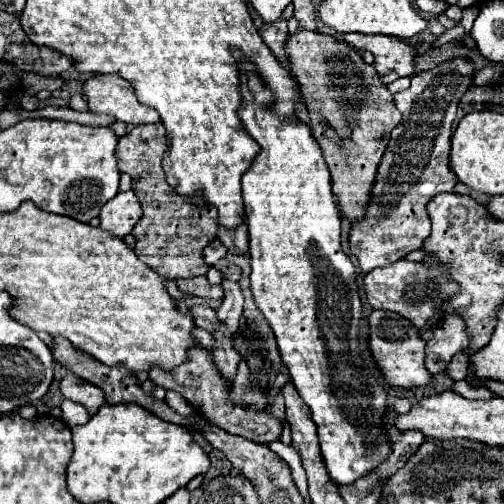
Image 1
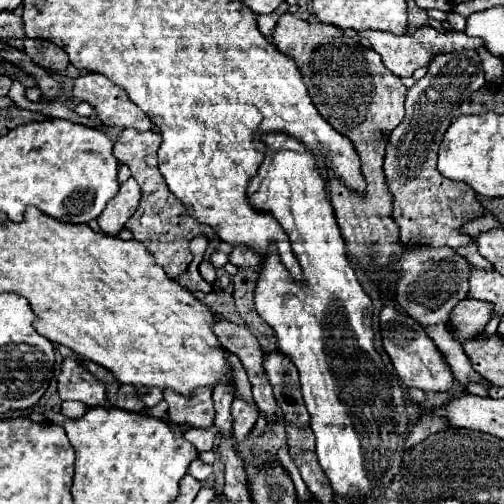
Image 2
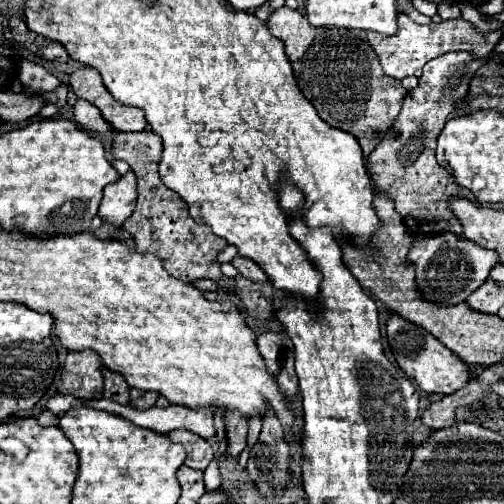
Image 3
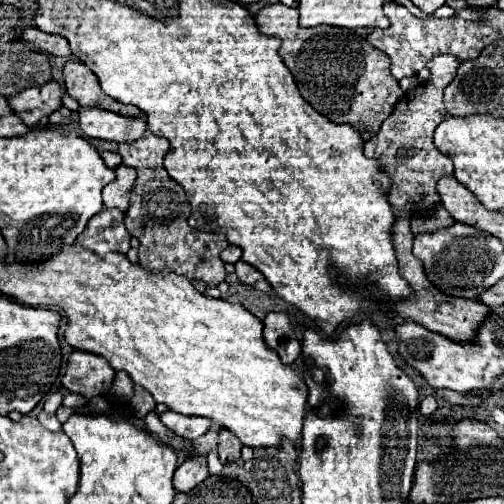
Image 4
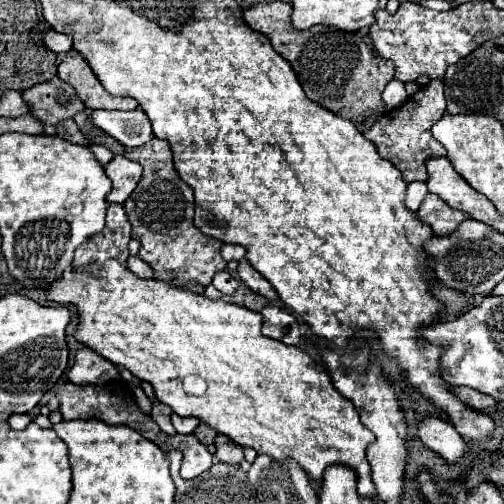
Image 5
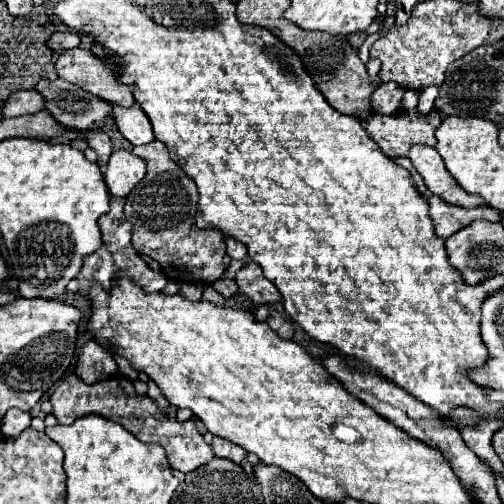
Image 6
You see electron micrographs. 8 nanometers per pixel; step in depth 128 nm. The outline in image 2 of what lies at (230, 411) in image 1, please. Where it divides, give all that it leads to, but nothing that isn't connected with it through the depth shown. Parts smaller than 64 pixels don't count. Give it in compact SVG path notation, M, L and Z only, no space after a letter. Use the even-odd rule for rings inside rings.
M198 388L192 398L184 398L176 392L164 390L164 400L168 402L168 424L186 424L190 428L212 428L214 406L212 390Z

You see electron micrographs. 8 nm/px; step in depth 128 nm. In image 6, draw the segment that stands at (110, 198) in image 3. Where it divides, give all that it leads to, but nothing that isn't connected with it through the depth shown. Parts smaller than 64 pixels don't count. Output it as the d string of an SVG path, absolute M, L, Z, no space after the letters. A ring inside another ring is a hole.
M128 150L112 152L106 170L106 186L112 196L126 196L146 174L146 164Z

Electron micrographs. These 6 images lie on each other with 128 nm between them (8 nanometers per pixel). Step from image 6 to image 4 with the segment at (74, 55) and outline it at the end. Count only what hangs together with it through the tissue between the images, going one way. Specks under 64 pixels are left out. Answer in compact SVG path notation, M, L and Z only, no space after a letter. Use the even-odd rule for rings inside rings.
M68 60L64 64L64 86L66 92L80 104L80 106L100 106L104 110L112 110L124 116L138 116L140 110L130 104L120 104L106 96L98 84L96 74L78 60Z

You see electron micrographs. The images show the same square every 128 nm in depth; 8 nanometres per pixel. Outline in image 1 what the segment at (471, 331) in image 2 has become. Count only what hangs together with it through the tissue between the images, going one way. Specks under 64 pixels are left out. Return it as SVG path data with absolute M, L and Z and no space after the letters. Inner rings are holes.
M448 314L434 330L426 346L426 368L432 374L444 372L456 352L464 352L470 346L466 324L460 316Z

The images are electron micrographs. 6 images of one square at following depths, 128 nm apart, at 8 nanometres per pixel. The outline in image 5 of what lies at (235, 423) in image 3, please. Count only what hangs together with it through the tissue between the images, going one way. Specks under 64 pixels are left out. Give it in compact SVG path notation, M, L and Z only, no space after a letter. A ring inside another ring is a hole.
M218 434L216 440L216 460L218 462L226 462L226 464L240 464L244 460L244 452L242 452L242 446L232 442L228 436L224 434Z

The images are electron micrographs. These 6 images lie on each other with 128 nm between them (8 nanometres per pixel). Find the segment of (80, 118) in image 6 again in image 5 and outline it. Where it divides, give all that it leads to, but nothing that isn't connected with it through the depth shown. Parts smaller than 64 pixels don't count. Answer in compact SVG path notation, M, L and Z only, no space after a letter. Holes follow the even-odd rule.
M52 78L50 82L24 90L24 100L30 104L32 116L36 116L42 124L52 126L74 118L78 112L88 112L84 102L76 96L76 90L60 78Z

